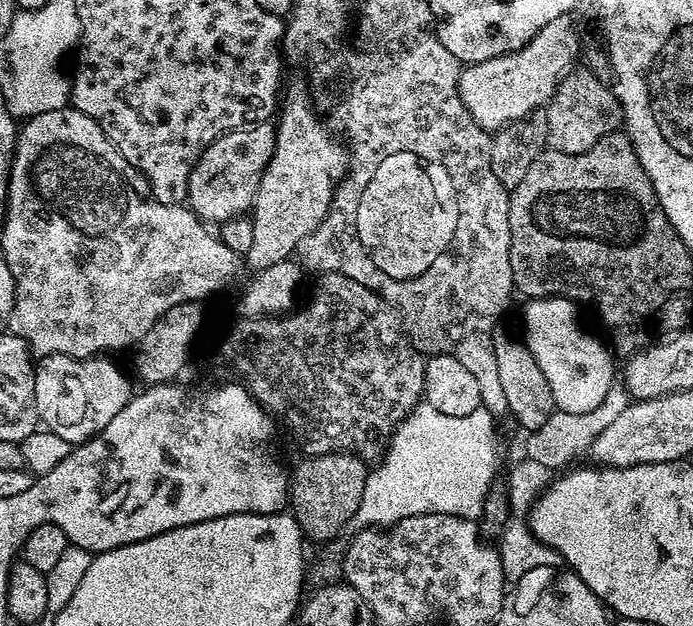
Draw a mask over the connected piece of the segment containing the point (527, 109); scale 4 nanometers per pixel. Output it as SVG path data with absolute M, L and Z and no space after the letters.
M563 16L554 18L542 30L522 46L522 50L511 52L505 56L492 58L486 62L467 65L460 73L460 97L466 106L466 110L478 122L478 126L489 130L505 128L507 124L513 124L524 116L529 116L535 108L544 108L561 80L577 67L576 59L580 56L580 40L576 37L574 29L568 25L569 21Z

